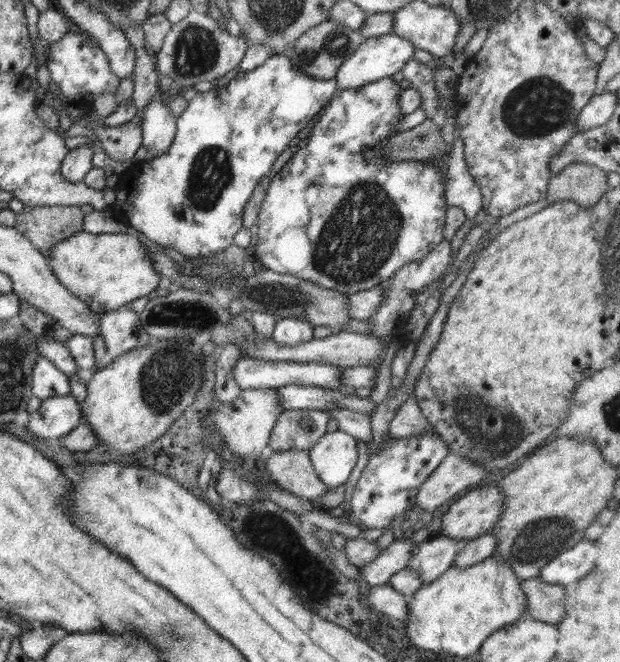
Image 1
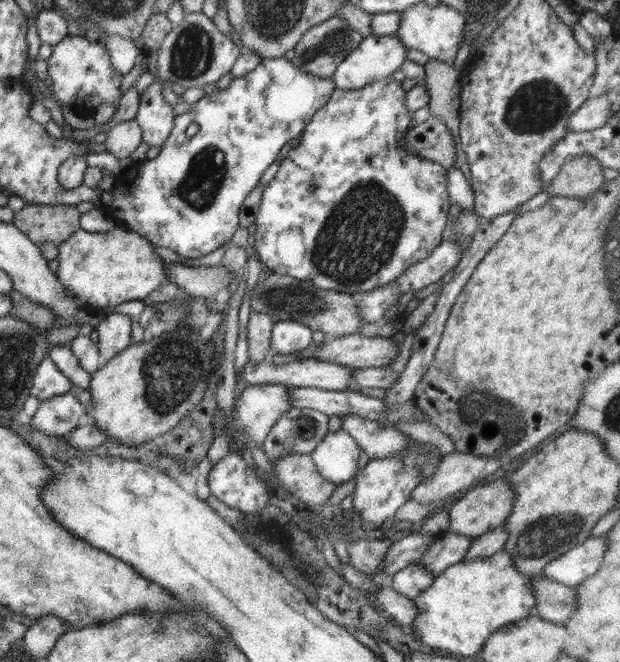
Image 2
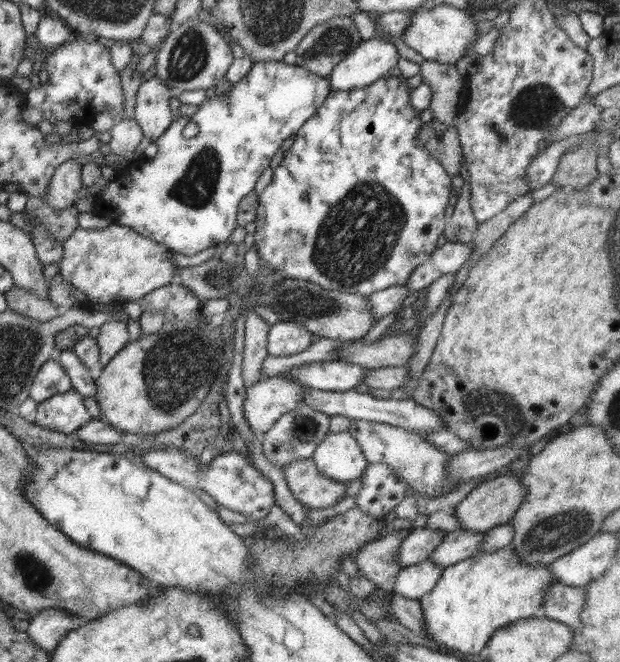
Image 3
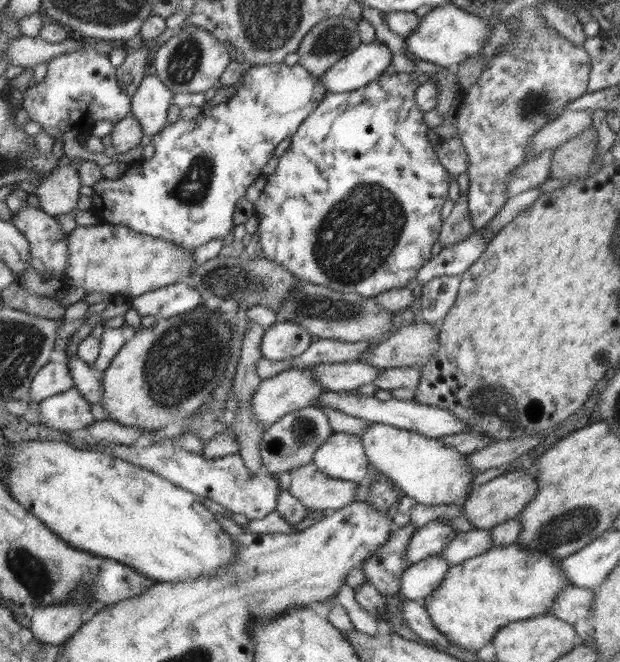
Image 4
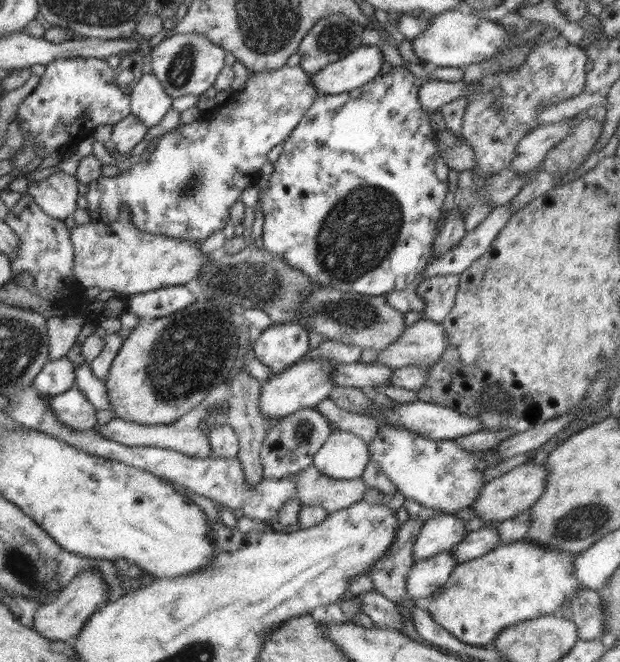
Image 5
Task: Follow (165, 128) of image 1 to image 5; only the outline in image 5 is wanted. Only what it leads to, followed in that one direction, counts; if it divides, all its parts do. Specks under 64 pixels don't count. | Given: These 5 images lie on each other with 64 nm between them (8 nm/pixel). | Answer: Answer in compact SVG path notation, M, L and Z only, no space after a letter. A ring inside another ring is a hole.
M150 72L143 74L130 94L131 113L147 128L155 127L170 110L173 98Z

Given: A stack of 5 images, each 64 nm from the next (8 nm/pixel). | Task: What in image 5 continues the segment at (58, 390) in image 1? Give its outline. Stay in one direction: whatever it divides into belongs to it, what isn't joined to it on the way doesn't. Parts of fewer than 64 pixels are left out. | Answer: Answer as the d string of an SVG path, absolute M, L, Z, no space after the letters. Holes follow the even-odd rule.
M67 357L48 360L33 381L33 386L40 396L50 398L67 392L75 387L74 365Z

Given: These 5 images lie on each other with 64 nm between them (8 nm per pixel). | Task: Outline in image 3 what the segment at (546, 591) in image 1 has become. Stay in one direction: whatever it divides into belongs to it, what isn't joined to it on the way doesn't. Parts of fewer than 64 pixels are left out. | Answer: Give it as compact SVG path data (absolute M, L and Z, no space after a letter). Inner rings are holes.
M555 581L547 588L545 594L544 616L556 622L563 622L573 630L581 630L584 605L585 587L568 586Z

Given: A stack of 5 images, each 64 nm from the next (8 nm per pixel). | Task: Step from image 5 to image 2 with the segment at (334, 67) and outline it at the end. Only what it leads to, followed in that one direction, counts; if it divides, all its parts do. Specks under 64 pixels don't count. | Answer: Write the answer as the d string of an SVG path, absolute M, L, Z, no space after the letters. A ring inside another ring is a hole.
M371 35L362 42L336 67L332 79L335 88L358 90L396 72L406 58L407 46L398 37Z

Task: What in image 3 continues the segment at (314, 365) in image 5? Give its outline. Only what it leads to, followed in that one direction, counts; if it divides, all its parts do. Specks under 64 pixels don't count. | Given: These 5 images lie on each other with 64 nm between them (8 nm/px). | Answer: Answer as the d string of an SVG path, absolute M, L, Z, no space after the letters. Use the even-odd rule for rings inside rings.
M277 375L276 377L265 376L250 389L247 389L243 404L243 414L248 422L250 430L261 439L271 426L284 414L302 407L302 397L308 393L308 388L300 382L294 382L290 378Z

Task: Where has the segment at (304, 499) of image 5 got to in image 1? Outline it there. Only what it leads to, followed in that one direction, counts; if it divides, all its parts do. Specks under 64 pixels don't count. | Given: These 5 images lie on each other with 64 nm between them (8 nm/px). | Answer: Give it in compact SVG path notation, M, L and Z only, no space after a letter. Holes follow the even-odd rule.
M308 450L267 452L264 462L272 480L302 499L314 501L330 489L315 473Z

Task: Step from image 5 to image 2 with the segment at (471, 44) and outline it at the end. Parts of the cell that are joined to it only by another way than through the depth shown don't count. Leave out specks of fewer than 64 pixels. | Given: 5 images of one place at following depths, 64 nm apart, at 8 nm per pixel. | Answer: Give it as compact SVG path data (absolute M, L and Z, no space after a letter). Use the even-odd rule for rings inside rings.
M419 2L402 14L400 29L396 34L408 48L416 48L427 54L430 59L449 63L455 60L458 49L463 44L464 31L466 31L465 18L456 9L442 4L430 6Z

